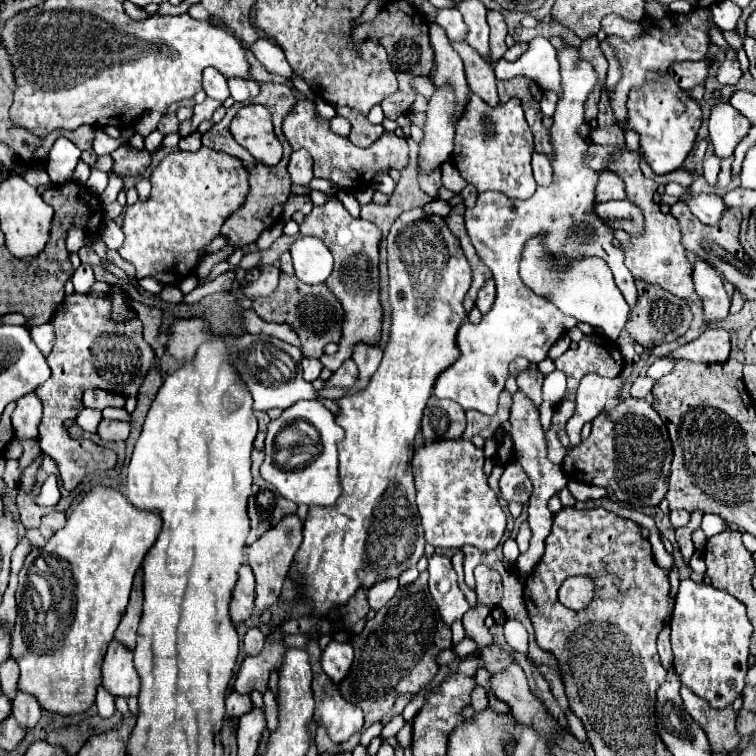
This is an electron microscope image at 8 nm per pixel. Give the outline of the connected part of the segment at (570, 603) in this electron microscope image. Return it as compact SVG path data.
M574 576L566 579L558 591L558 599L572 611L582 611L590 605L594 597L594 581L586 576Z

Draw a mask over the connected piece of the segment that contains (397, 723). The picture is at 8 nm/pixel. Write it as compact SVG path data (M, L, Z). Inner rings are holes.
M402 715L395 716L391 721L389 721L382 729L381 736L383 739L387 739L396 734L403 728L406 721Z

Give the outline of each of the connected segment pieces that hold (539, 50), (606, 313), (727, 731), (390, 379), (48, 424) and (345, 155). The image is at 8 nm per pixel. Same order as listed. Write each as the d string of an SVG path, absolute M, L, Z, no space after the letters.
M534 37L528 43L528 51L512 63L506 59L500 59L494 65L494 73L496 73L496 79L512 79L520 75L530 77L532 81L540 83L544 89L552 89L556 93L562 91L556 49L550 45L546 37Z
M536 237L532 241L528 241L524 255L522 255L522 263L520 263L520 277L522 281L534 291L540 293L544 297L548 297L560 311L564 311L566 315L576 317L582 323L588 323L592 327L604 329L604 335L612 341L618 339L626 317L628 317L628 303L624 301L620 289L616 287L610 269L606 267L606 263L598 257L586 257L580 261L574 261L572 269L560 269L560 271L550 271L550 261L544 261L546 251L542 247L542 237Z
M686 685L680 687L680 697L692 719L704 729L712 751L730 753L738 747L740 735L736 733L736 711L732 705L728 709L712 709L702 697L696 697Z
M422 207L410 209L396 219L386 241L388 301L392 309L390 337L382 363L370 377L368 385L352 395L336 399L340 407L336 423L346 431L344 441L338 443L342 495L336 505L312 507L308 511L304 521L304 541L294 555L294 565L290 569L292 579L302 579L306 585L306 597L312 599L316 615L320 617L326 615L328 609L344 605L358 591L358 587L370 587L376 581L400 577L402 571L416 567L418 559L424 555L424 531L416 511L416 489L410 469L414 437L420 431L422 411L434 391L438 375L460 357L456 337L460 325L468 317L462 303L472 283L472 269L458 237L450 233L444 217L426 215Z
M74 293L64 301L62 309L52 319L56 333L54 349L48 355L52 375L36 389L36 395L44 405L38 437L40 449L56 461L66 491L72 491L84 475L94 469L108 469L116 463L114 451L107 447L100 447L88 439L62 439L64 421L74 419L80 413L80 389L86 391L90 387L104 387L110 393L136 397L156 357L152 347L144 341L144 325L138 317L124 323L108 321L108 313L112 313L110 301L110 295L92 297Z
M304 99L298 101L298 105L286 115L282 123L282 131L286 141L290 143L292 151L306 149L312 159L314 159L314 177L320 175L322 179L330 179L342 189L366 189L372 185L372 177L378 171L388 171L388 169L404 169L408 165L408 143L404 137L398 137L396 133L384 133L380 139L376 139L370 147L362 149L352 145L348 137L340 137L332 133L330 121L322 119L316 111L314 101Z

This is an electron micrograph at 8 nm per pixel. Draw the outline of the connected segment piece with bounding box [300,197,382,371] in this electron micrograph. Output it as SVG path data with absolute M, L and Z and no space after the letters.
M330 197L324 205L316 205L306 221L300 225L300 233L322 239L334 255L334 271L326 279L326 285L342 301L342 333L348 339L340 341L340 351L334 357L320 357L320 363L330 371L336 371L346 359L350 359L352 347L358 341L378 343L380 339L382 307L378 299L378 243L382 233L374 223L352 217L336 197Z

